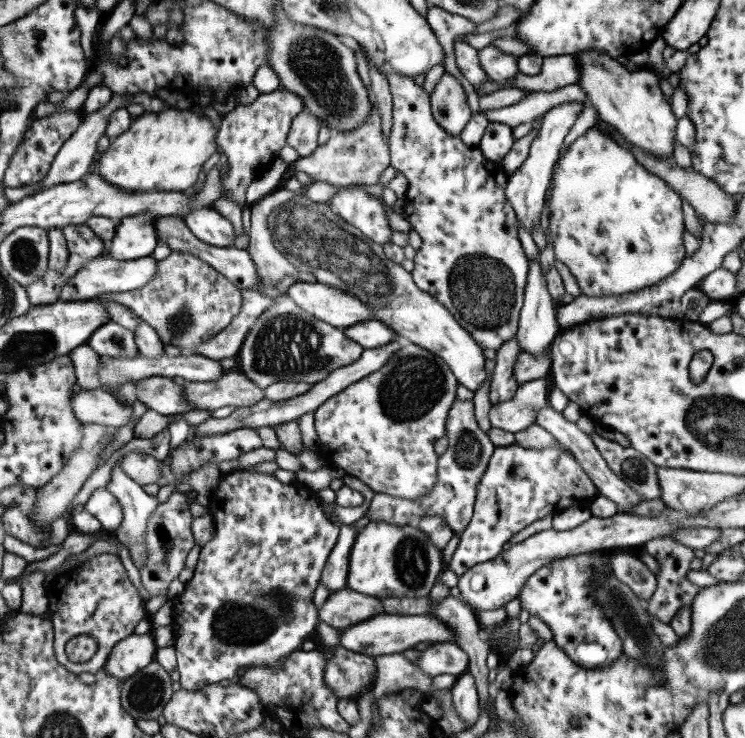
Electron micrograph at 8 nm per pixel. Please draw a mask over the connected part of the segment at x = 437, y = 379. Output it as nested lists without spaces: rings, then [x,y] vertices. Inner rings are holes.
[[[401,341],[401,347],[381,368],[353,381],[315,409],[313,429],[320,443],[317,446],[329,464],[361,481],[374,494],[405,500],[429,495],[437,481],[438,455],[433,444],[444,435],[444,423],[456,399],[457,384],[443,359],[413,343]]]

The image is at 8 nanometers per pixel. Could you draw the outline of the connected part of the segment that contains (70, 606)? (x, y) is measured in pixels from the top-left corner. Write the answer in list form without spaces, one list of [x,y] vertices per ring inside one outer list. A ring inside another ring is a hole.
[[[99,554],[87,559],[83,564],[74,567],[63,574],[56,575],[56,578],[49,586],[45,588],[46,597],[48,598],[48,606],[46,614],[51,621],[51,628],[53,629],[53,650],[57,662],[67,671],[74,675],[81,674],[81,672],[89,672],[95,675],[97,670],[103,668],[112,646],[123,640],[125,637],[133,633],[133,628],[139,620],[146,618],[144,612],[143,600],[139,598],[137,590],[133,587],[127,573],[118,559],[116,554]],[[80,634],[87,634],[97,641],[97,650],[89,660],[82,663],[74,663],[67,659],[64,646],[65,643],[74,636]]]

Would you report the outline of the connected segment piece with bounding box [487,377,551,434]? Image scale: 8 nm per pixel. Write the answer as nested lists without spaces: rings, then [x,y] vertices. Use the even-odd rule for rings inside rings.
[[[537,378],[516,385],[513,396],[506,401],[491,404],[488,411],[490,427],[516,433],[534,424],[534,413],[548,405],[549,382]]]

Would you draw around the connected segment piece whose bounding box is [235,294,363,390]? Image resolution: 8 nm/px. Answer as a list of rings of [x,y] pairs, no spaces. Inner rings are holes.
[[[283,294],[257,316],[241,340],[235,359],[236,368],[263,390],[277,381],[316,383],[335,368],[355,362],[361,351],[362,346],[345,337],[343,329],[317,320]]]

